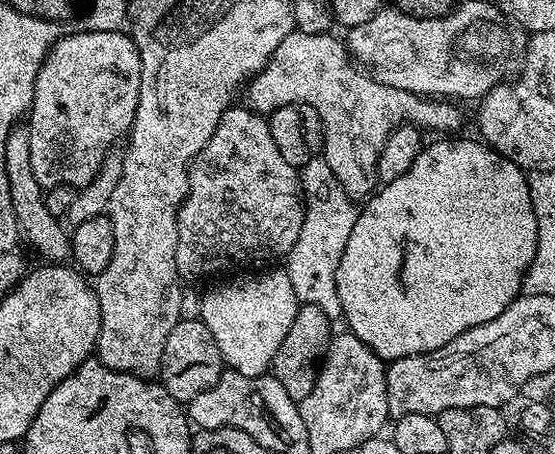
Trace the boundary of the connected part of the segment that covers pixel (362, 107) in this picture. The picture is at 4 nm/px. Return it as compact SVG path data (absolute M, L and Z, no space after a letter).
M298 30L291 31L291 33L281 42L281 46L277 46L277 50L275 53L273 53L270 60L268 60L266 66L264 66L264 68L262 68L256 76L251 77L245 88L245 92L247 91L248 100L246 100L246 103L250 105L254 111L260 114L270 114L275 111L277 107L277 99L275 100L275 96L283 96L279 98L286 98L288 101L297 104L308 104L309 106L313 106L313 110L317 110L317 114L323 123L323 147L325 149L326 159L328 161L335 162L331 164L331 169L335 175L335 181L341 182L343 191L346 192L348 196L352 198L360 198L359 196L363 196L362 198L367 198L370 197L377 188L377 162L381 158L381 150L385 146L387 139L393 135L396 128L398 128L400 124L404 122L414 122L419 126L428 124L433 131L439 132L435 134L451 134L454 133L451 131L453 131L454 128L459 124L459 112L454 108L453 105L451 105L454 103L444 102L439 98L424 98L413 92L406 92L405 90L394 88L393 86L385 86L379 80L375 79L374 76L364 71L362 67L356 66L345 47L344 41L342 39L334 40L333 37L334 35L331 34L305 34L304 32L300 32Z

